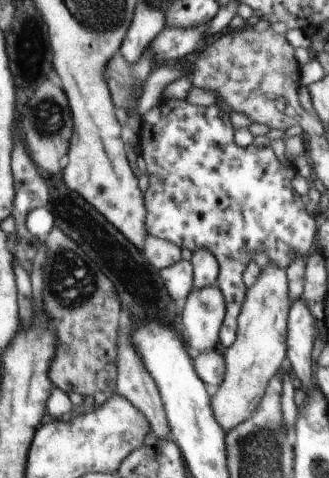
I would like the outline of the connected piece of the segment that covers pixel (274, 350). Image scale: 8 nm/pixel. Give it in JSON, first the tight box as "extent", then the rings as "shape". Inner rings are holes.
{"extent":[212,261,290,431],"shape":[[[268,261],[259,278],[248,288],[239,315],[237,340],[225,353],[225,380],[217,388],[218,393],[212,397],[216,419],[224,419],[226,431],[248,421],[258,411],[270,380],[286,362],[285,333],[290,306],[285,268]]]}

